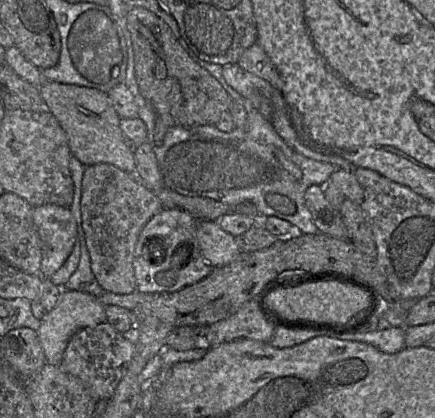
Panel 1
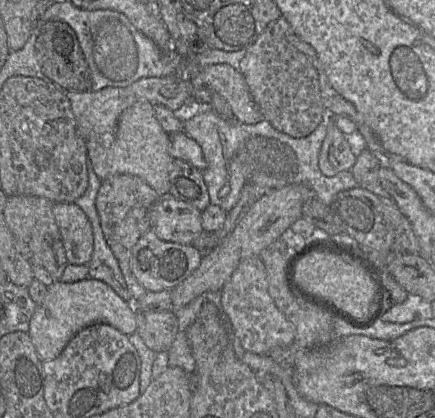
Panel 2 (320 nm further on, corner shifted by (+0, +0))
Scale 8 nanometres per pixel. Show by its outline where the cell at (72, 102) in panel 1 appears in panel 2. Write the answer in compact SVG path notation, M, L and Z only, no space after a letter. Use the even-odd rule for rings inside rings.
M147 100L135 102L126 108L118 119L114 140L110 146L86 140L88 159L102 181L119 174L141 178L161 196L169 194L169 168L172 156L169 153L170 138L158 122L154 105Z

